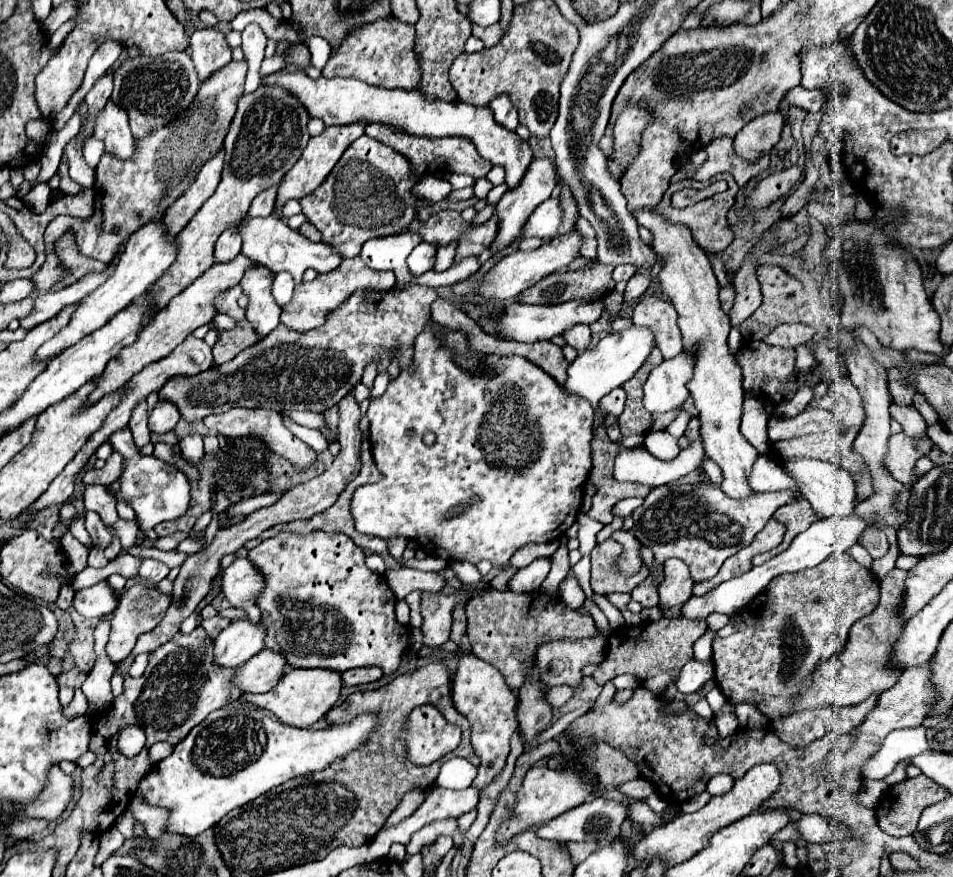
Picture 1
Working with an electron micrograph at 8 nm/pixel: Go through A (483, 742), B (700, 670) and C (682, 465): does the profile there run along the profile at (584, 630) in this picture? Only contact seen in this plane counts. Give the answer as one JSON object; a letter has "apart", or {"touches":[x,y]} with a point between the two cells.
{"A":{"touches":[495,668]},"B":"apart","C":"apart"}

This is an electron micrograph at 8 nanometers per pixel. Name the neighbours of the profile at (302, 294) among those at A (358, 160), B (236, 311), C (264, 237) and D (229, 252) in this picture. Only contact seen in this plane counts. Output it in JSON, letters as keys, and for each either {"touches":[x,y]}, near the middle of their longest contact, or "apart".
{"A":{"touches":[350,258]},"B":"apart","C":{"touches":[332,269]},"D":"apart"}

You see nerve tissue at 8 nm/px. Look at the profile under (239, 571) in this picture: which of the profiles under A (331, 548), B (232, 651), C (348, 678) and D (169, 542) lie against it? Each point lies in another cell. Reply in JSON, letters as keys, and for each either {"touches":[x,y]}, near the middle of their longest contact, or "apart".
{"A":{"touches":[265,585]},"B":{"touches":[253,620]},"C":"apart","D":"apart"}

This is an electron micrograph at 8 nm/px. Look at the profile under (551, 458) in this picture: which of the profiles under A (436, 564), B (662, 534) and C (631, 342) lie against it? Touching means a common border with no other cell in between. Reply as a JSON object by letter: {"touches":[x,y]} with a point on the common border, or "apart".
{"A":{"touches":[439,558]},"B":"apart","C":{"touches":[587,400]}}

